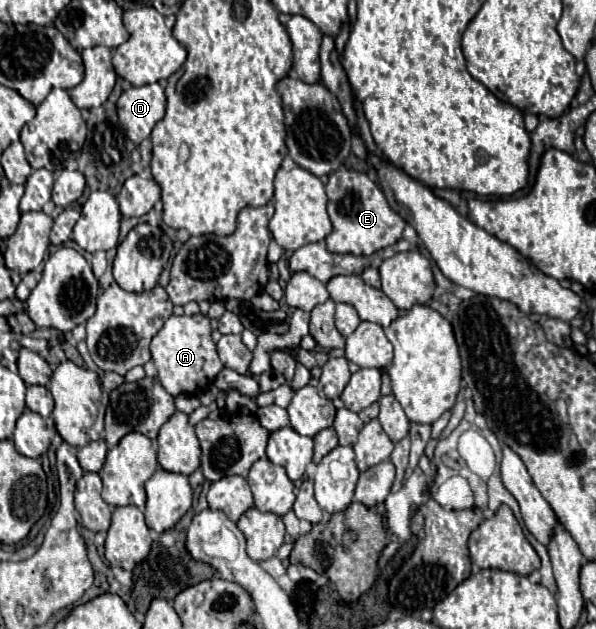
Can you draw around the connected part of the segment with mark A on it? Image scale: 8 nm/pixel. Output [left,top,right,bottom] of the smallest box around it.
[151,314,223,396]

